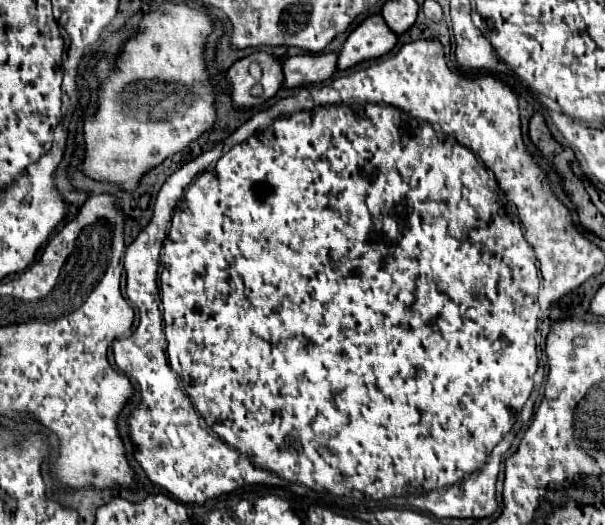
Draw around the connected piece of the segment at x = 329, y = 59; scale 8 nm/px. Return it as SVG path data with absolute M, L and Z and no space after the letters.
M298 54L284 64L284 86L296 88L328 80L336 72L338 54Z

